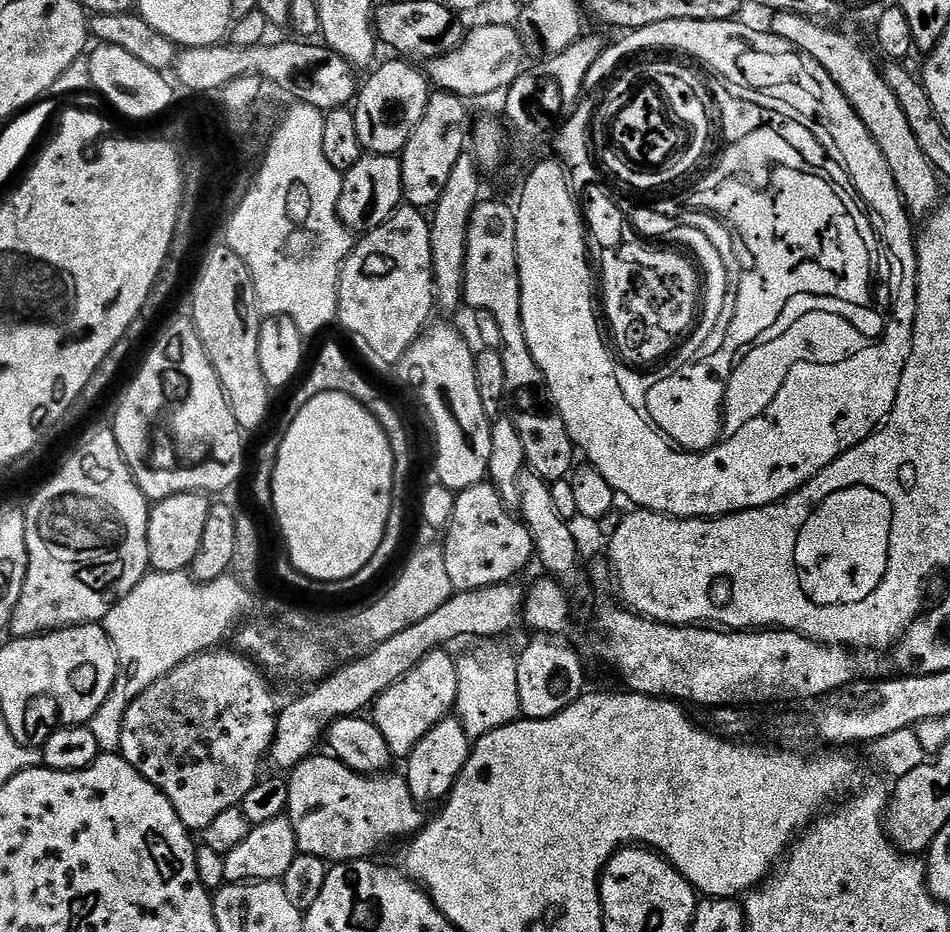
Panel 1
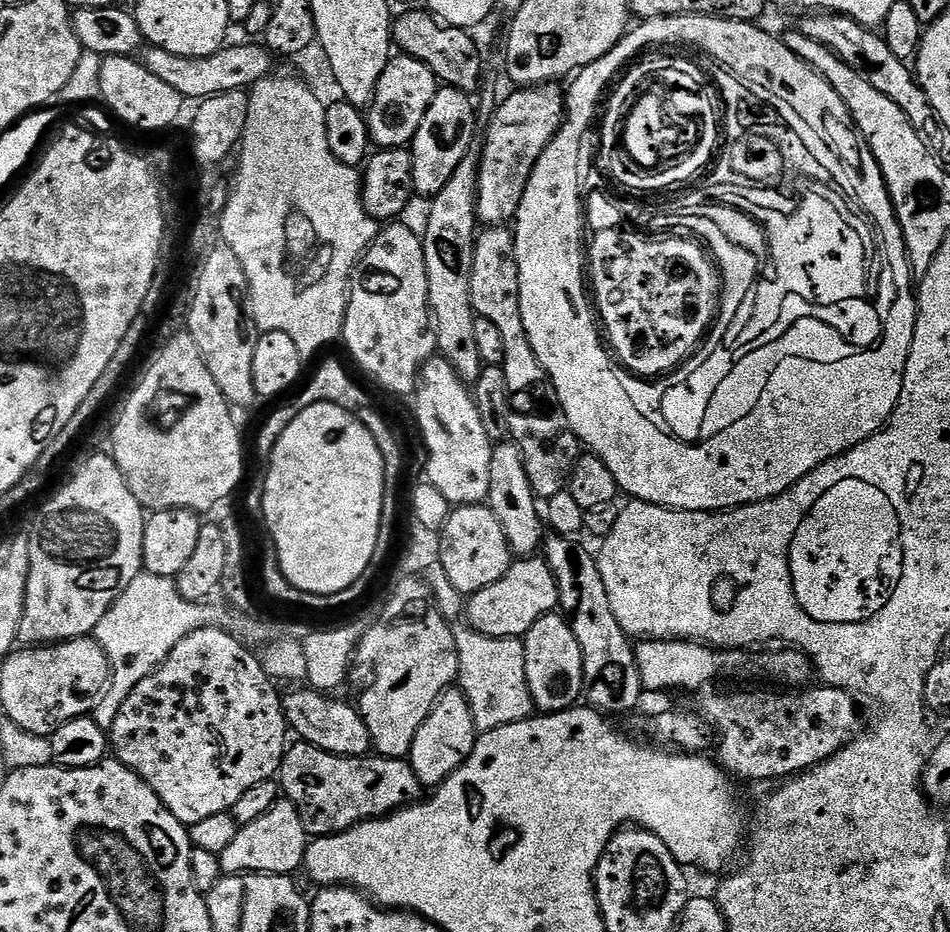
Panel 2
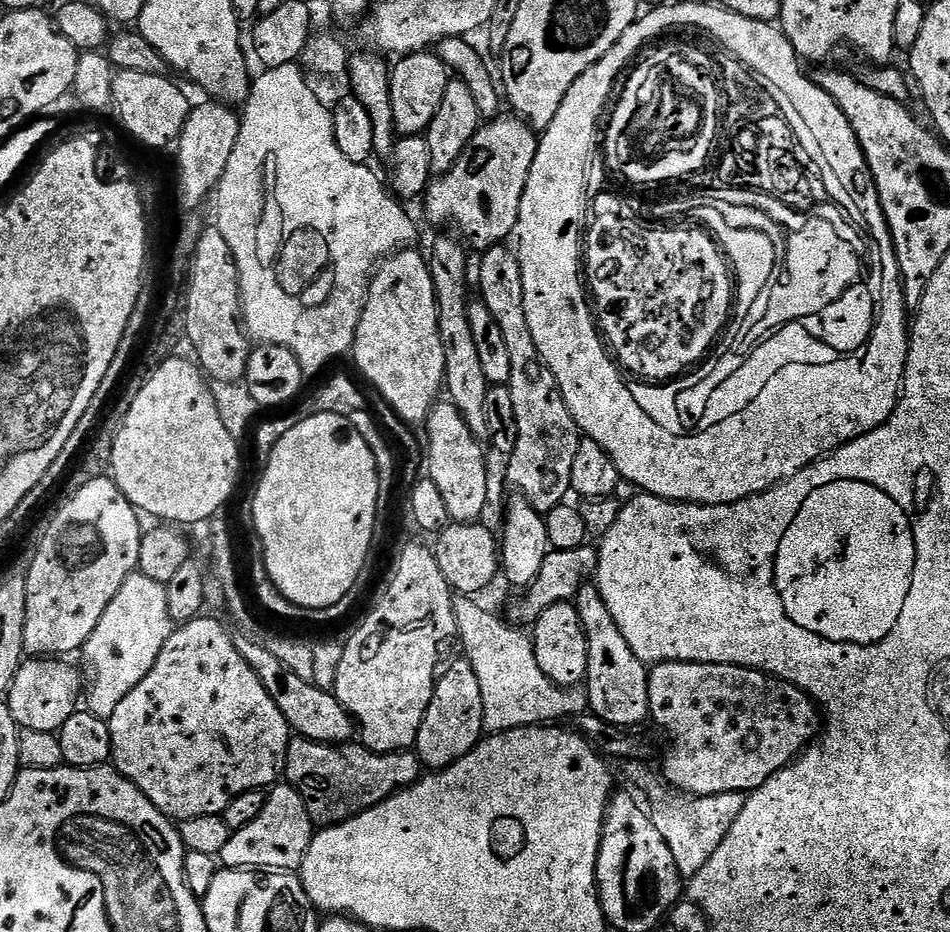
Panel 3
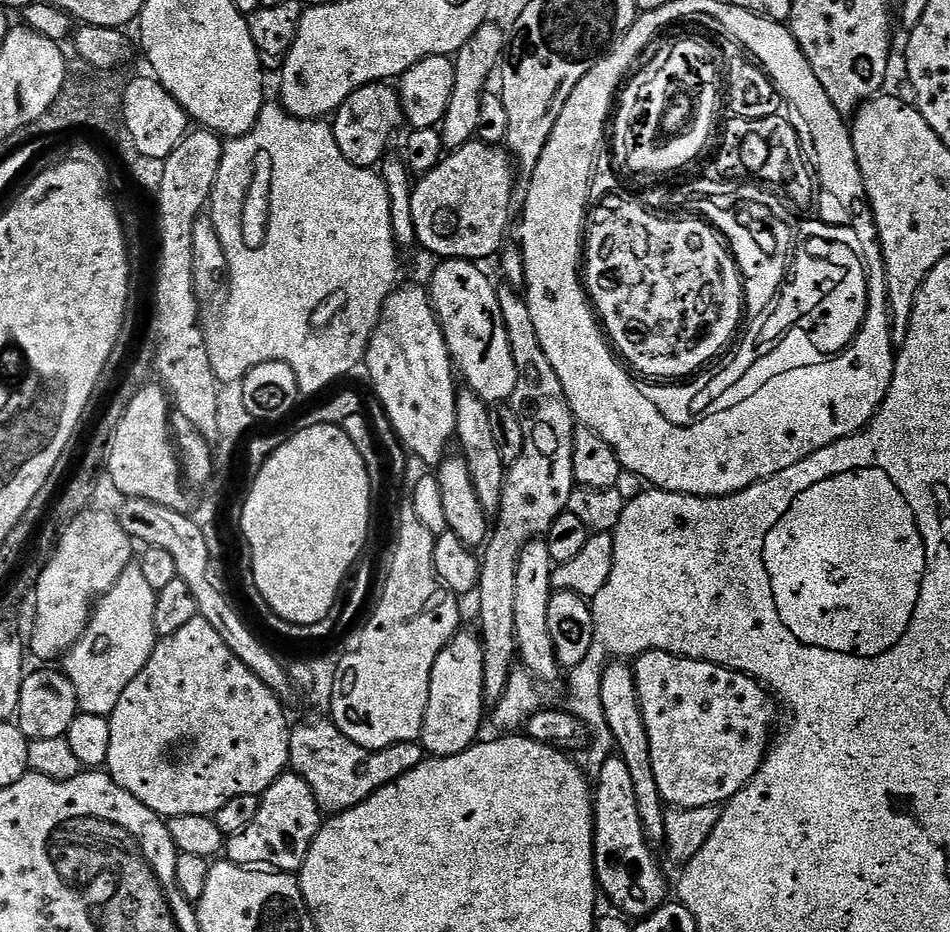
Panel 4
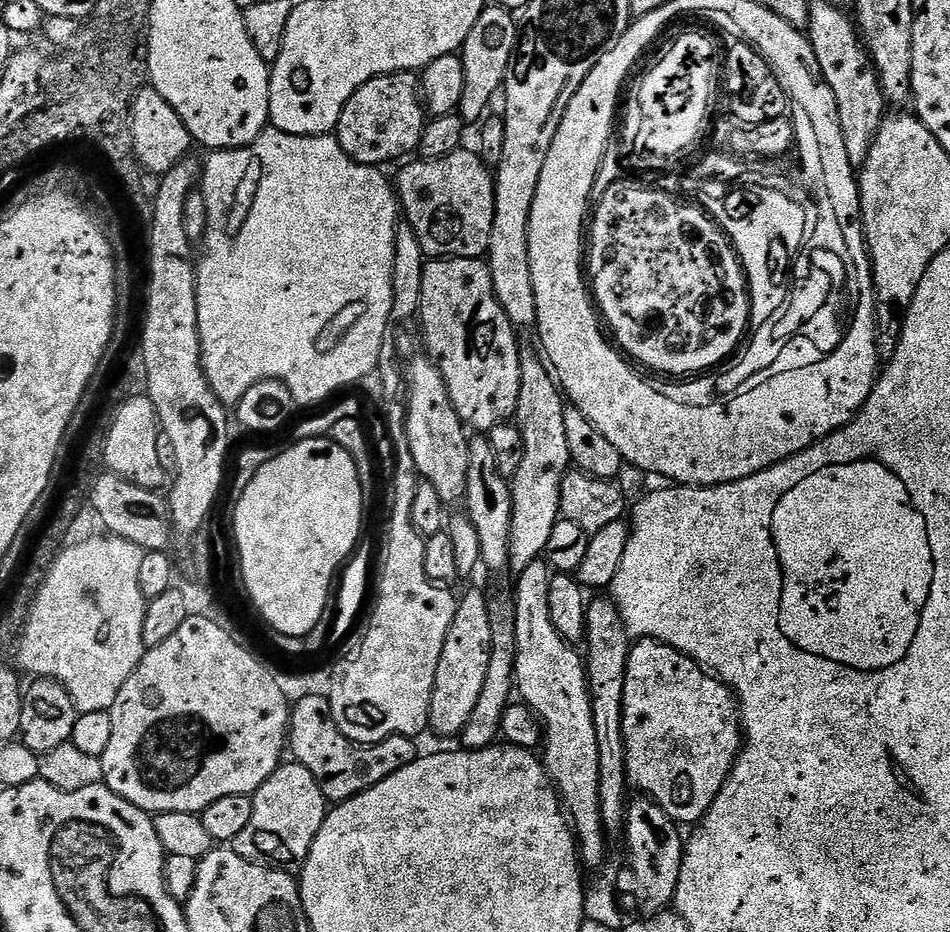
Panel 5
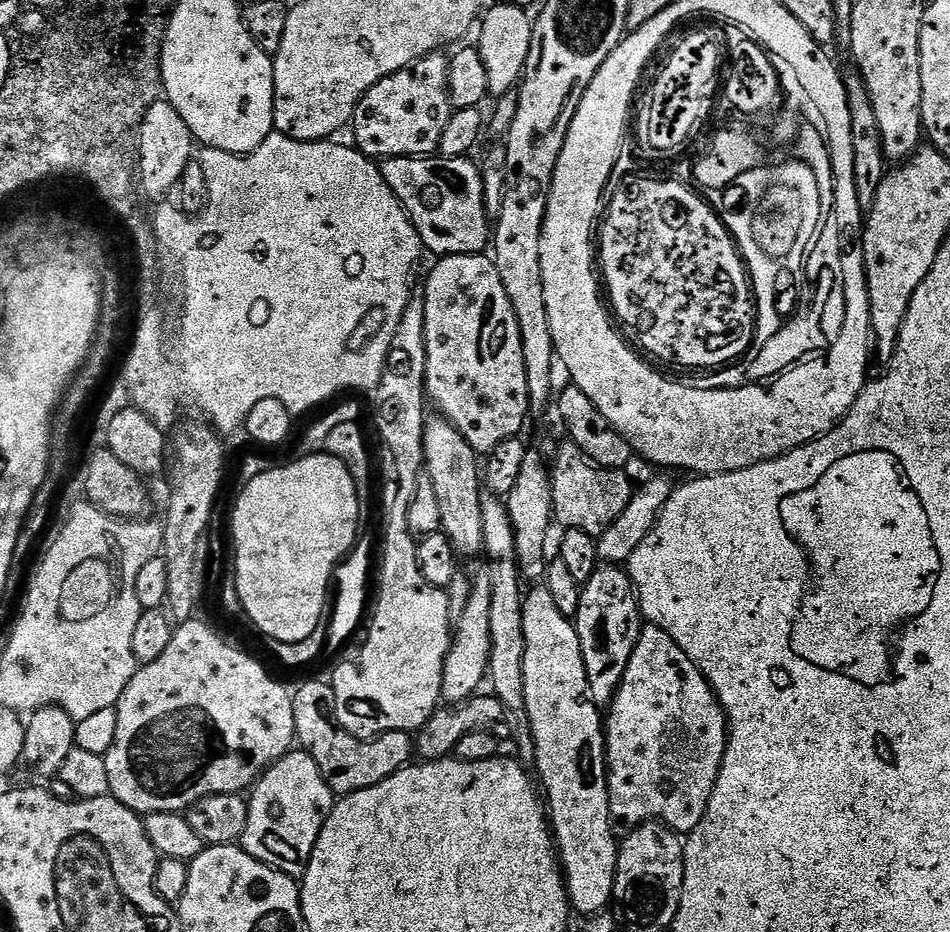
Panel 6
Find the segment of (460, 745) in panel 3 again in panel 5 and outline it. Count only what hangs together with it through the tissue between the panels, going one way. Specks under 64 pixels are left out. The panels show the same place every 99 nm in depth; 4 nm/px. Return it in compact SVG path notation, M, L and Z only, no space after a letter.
M478 588L470 589L457 601L454 620L447 631L435 674L434 694L431 696L431 718L429 727L440 736L457 737L470 720L471 711L477 705L478 696L486 680L490 666L493 634L490 629L490 600Z

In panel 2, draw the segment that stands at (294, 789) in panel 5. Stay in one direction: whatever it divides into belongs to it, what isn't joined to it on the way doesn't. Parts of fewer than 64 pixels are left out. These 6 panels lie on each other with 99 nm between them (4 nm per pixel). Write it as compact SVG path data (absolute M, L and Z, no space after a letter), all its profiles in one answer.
M282 798L258 822L243 825L237 831L234 842L219 854L221 873L238 876L241 874L263 874L286 876L301 871L304 852L310 843L308 831L302 826L302 818L292 801Z

